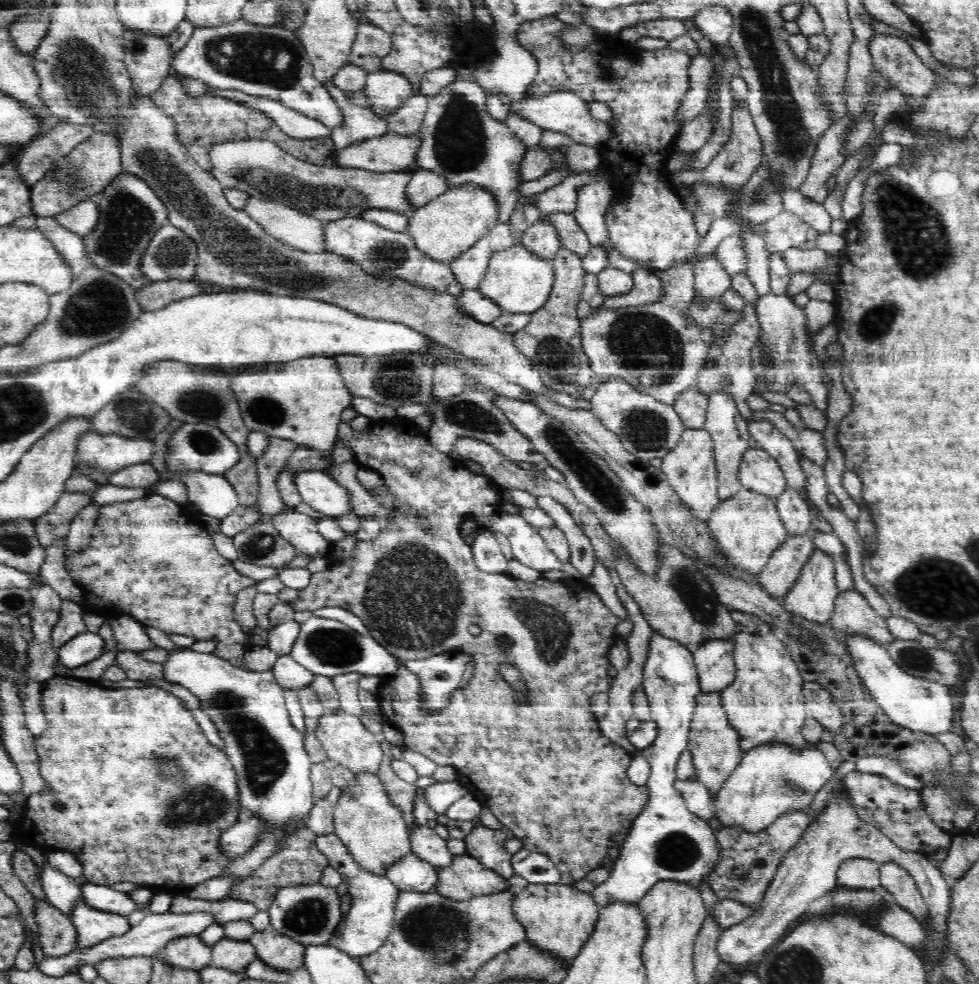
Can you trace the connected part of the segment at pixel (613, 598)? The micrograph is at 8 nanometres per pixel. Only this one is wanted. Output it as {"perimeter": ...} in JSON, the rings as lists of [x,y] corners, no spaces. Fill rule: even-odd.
{"perimeter":[[[597,558],[593,572],[588,576],[588,581],[593,591],[602,599],[604,605],[614,612],[614,617],[618,617],[620,621],[626,620],[628,617],[627,609],[622,605],[622,601],[616,594],[616,587],[609,575],[609,570]]]}

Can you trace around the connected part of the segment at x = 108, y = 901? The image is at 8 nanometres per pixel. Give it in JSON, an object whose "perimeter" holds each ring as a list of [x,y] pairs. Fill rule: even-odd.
{"perimeter":[[[84,884],[81,887],[82,897],[88,905],[104,910],[104,912],[114,912],[128,916],[136,912],[138,904],[132,900],[129,894],[112,890],[108,885]]]}

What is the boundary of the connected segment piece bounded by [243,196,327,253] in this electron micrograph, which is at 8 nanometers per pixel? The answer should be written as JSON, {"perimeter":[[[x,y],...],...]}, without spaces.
{"perimeter":[[[250,196],[244,213],[251,216],[268,234],[288,246],[312,253],[326,252],[326,221],[303,214],[290,206]]]}

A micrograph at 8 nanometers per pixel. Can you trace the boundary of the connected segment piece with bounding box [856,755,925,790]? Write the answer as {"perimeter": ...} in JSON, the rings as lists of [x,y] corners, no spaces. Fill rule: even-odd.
{"perimeter":[[[871,755],[858,758],[856,769],[864,773],[882,775],[894,784],[909,789],[920,790],[925,785],[918,777],[909,774],[906,769],[902,769],[898,759],[892,759],[890,756]]]}

